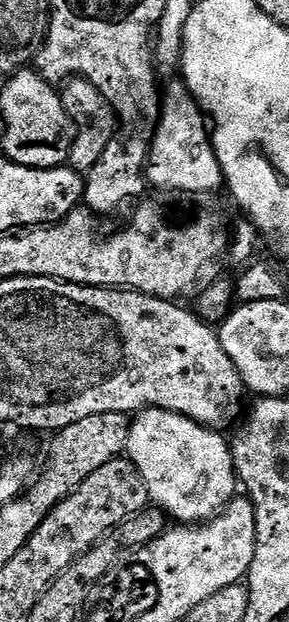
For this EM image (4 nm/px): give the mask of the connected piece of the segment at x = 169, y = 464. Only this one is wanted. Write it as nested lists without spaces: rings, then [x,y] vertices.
[[[145,408],[138,413],[131,420],[126,455],[131,463],[137,466],[137,470],[145,482],[148,501],[166,513],[172,521],[183,526],[206,522],[212,516],[219,515],[237,496],[235,463],[231,457],[228,437],[223,436],[226,435],[222,431],[207,428],[204,424],[198,424],[169,410]]]

